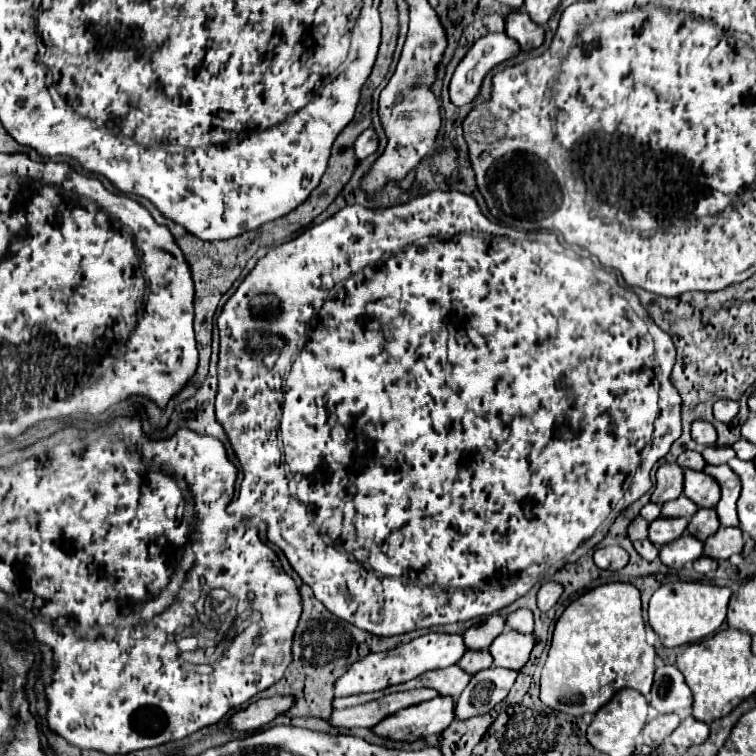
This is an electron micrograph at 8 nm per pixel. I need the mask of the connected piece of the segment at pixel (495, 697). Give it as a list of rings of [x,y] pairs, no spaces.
[[[496,666],[474,674],[466,690],[456,698],[456,708],[454,708],[456,718],[464,720],[490,712],[490,708],[494,708],[498,702],[502,702],[508,696],[516,678],[518,678],[516,670],[496,668]]]

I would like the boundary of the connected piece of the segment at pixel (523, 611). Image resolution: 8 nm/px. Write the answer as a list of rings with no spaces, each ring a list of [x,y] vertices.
[[[520,608],[520,610],[512,612],[512,614],[508,614],[506,626],[510,626],[512,630],[532,634],[534,632],[534,616],[532,616],[532,612],[528,608]]]

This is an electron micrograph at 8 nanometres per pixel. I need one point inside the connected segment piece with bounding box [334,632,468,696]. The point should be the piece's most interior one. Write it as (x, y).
(432, 651)

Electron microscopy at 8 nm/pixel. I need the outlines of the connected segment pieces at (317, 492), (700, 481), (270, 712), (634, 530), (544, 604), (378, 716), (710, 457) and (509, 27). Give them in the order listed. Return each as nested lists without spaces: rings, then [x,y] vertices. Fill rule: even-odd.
[[[434,190],[428,192],[424,196],[412,198],[406,204],[398,204],[398,206],[390,206],[390,208],[364,208],[364,206],[346,206],[340,212],[336,212],[332,218],[324,220],[322,224],[316,224],[312,228],[308,228],[306,232],[302,232],[300,236],[296,236],[290,242],[284,242],[280,246],[274,246],[268,250],[268,254],[264,258],[260,258],[256,262],[256,266],[252,268],[252,272],[240,282],[238,290],[228,298],[228,302],[222,308],[222,314],[218,316],[218,328],[220,328],[220,360],[218,360],[218,394],[216,394],[216,418],[220,420],[222,428],[228,434],[228,440],[232,444],[232,450],[240,462],[244,480],[240,484],[240,494],[238,498],[233,500],[227,506],[227,512],[231,515],[241,518],[248,516],[258,516],[264,518],[268,522],[268,540],[272,544],[276,544],[288,558],[288,562],[292,564],[292,568],[296,570],[296,574],[312,588],[314,596],[338,618],[358,626],[360,630],[368,632],[368,634],[376,634],[376,636],[398,636],[398,634],[406,634],[418,628],[430,628],[430,626],[442,626],[442,624],[452,624],[452,622],[466,622],[470,618],[478,618],[478,616],[490,616],[502,608],[506,608],[508,604],[512,604],[514,600],[518,600],[520,596],[524,596],[536,582],[540,582],[542,578],[550,578],[550,574],[558,572],[558,568],[564,566],[566,558],[572,556],[582,544],[588,542],[588,546],[582,548],[592,548],[596,546],[598,540],[602,540],[602,536],[606,534],[608,526],[614,522],[616,510],[619,514],[629,505],[636,502],[640,496],[644,496],[650,488],[652,488],[652,478],[650,472],[654,468],[654,464],[664,458],[672,446],[672,442],[676,438],[680,438],[682,432],[682,424],[680,424],[680,394],[674,388],[674,384],[670,382],[670,372],[674,366],[674,358],[676,358],[676,348],[672,344],[672,338],[660,330],[652,318],[648,316],[648,312],[638,304],[638,296],[632,292],[632,298],[622,298],[620,296],[620,288],[618,284],[604,284],[604,280],[594,278],[594,272],[584,266],[582,260],[578,258],[570,258],[562,252],[554,252],[550,250],[550,246],[546,246],[546,242],[542,240],[534,240],[534,238],[512,238],[513,229],[501,222],[494,223],[490,221],[478,208],[476,200],[472,196],[466,196],[462,192],[444,192],[444,190]],[[258,332],[260,334],[274,334],[280,336],[280,358],[276,360],[276,364],[272,368],[268,368],[264,364],[264,360],[260,360],[258,356]]]
[[[696,470],[684,472],[684,496],[688,496],[692,502],[696,502],[700,508],[714,508],[720,500],[720,484]]]
[[[274,696],[274,698],[260,698],[254,704],[250,704],[246,710],[240,710],[238,714],[232,716],[230,728],[232,730],[258,730],[272,722],[276,716],[288,712],[294,706],[294,698],[284,698],[284,696]]]
[[[636,518],[630,526],[628,526],[628,538],[634,542],[634,540],[644,540],[648,538],[648,522],[644,518]]]
[[[554,580],[544,582],[542,588],[540,588],[540,592],[538,592],[538,608],[542,612],[548,612],[558,602],[558,598],[560,598],[562,592],[564,592],[564,586],[560,582],[554,582]]]
[[[432,688],[396,692],[396,694],[388,694],[378,700],[354,706],[354,708],[336,710],[336,712],[332,712],[330,722],[332,722],[332,726],[338,726],[338,728],[374,728],[386,716],[396,714],[402,708],[432,700],[436,696],[438,696],[436,690],[432,690]]]
[[[708,446],[708,448],[704,448],[702,456],[708,464],[726,464],[736,454],[734,454],[732,446]]]
[[[514,10],[506,16],[506,34],[514,38],[522,50],[538,48],[544,42],[544,28],[532,22],[524,10]]]

